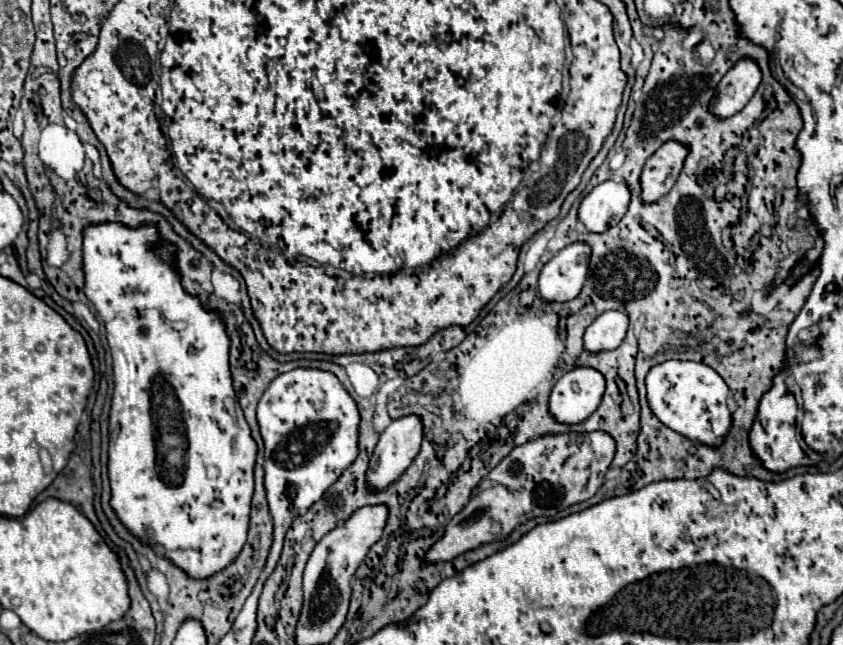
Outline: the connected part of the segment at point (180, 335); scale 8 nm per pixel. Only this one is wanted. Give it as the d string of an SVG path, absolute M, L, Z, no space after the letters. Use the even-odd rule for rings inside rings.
M104 221L98 225L84 227L82 271L84 271L84 293L92 301L100 319L106 325L108 343L114 359L114 395L112 395L112 411L110 411L110 459L108 459L108 477L112 487L110 505L116 511L118 519L140 541L152 547L160 545L162 555L166 555L168 559L174 559L174 563L178 563L178 567L182 567L188 575L194 575L194 579L206 579L222 571L222 567L228 567L238 557L238 553L246 543L250 501L254 493L254 465L256 465L256 453L258 453L258 445L250 435L250 427L244 419L237 397L235 394L232 395L234 387L232 387L232 373L230 373L230 361L228 361L230 339L226 333L226 325L220 313L206 311L198 297L184 291L180 273L176 269L176 245L170 241L164 241L156 225L148 223L148 225L140 225L138 229L132 229L118 221ZM174 321L182 323L178 331L172 327Z

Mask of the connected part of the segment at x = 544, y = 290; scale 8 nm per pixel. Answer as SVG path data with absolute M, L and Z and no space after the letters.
M576 241L558 251L540 271L538 291L546 301L570 301L574 299L588 275L590 245Z

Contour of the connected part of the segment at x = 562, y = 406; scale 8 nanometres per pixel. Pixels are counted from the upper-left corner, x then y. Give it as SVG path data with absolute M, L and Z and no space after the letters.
M574 367L554 385L550 413L560 423L582 423L598 409L604 391L606 381L598 369Z

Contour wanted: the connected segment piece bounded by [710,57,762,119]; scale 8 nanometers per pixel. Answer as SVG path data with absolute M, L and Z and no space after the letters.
M750 57L740 59L718 83L716 97L710 103L710 111L714 111L714 115L722 119L742 111L756 93L760 81L762 81L762 71L758 63Z

